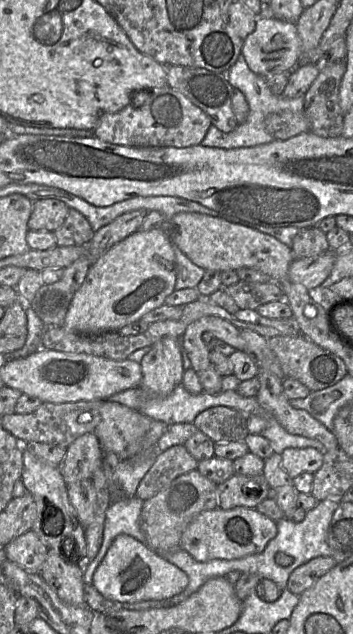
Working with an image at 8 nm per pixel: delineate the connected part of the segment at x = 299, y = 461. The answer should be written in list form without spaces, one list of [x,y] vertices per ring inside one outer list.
[[[286,448],[280,454],[285,472],[293,479],[304,472],[314,474],[323,464],[323,452],[312,448]]]

